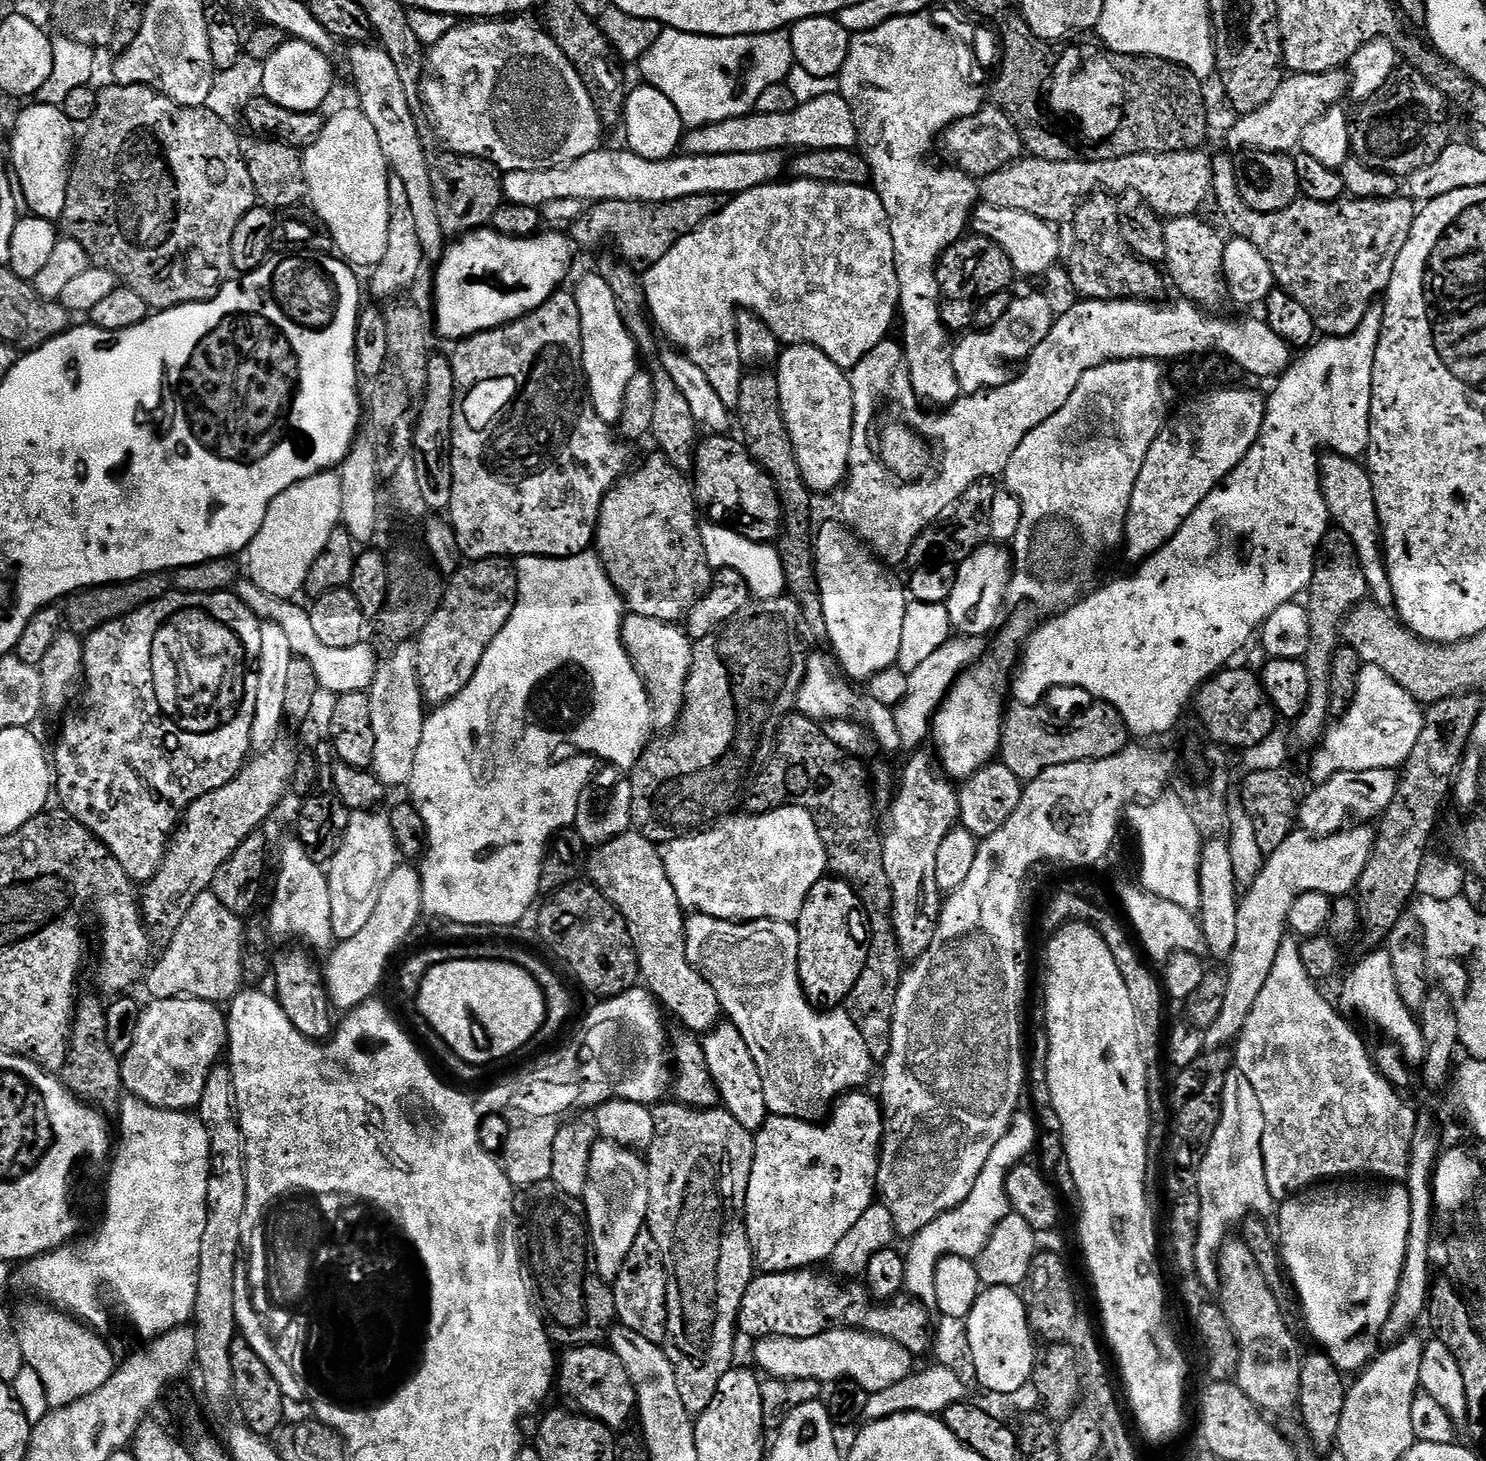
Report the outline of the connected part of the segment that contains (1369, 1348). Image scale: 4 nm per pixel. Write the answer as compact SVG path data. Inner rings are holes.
M1321 1182L1288 1197L1279 1205L1279 1255L1286 1276L1296 1287L1304 1324L1320 1343L1319 1351L1328 1356L1341 1373L1359 1374L1377 1355L1378 1341L1386 1326L1399 1289L1410 1231L1410 1194L1403 1183L1392 1182L1375 1188L1372 1182Z

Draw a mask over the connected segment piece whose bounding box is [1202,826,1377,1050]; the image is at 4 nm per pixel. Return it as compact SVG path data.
M1348 826L1332 836L1319 838L1303 830L1293 831L1286 842L1282 842L1282 846L1265 859L1264 868L1245 893L1246 898L1244 896L1239 901L1237 938L1226 964L1226 994L1222 998L1222 1010L1218 1010L1218 1022L1203 1029L1205 1049L1228 1048L1246 1026L1246 1018L1250 1018L1254 1001L1262 986L1266 986L1266 978L1270 978L1274 958L1278 958L1278 950L1289 931L1286 902L1296 900L1307 892L1320 892L1331 898L1347 896L1359 885L1366 862L1370 862L1372 850L1376 847L1377 835L1368 826L1360 827L1364 828Z

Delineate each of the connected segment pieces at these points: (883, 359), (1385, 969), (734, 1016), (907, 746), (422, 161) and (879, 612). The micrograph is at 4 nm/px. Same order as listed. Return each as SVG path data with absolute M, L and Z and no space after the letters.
M889 338L879 343L874 350L866 354L858 366L849 371L849 380L851 382L851 397L854 398L855 418L853 425L860 426L868 425L876 414L882 400L894 404L899 411L899 417L903 423L915 431L916 424L910 420L910 416L914 413L921 412L922 408L919 402L919 397L912 386L910 372L903 345L895 339Z
M1372 950L1352 968L1352 973L1344 980L1344 1000L1356 1012L1361 1012L1372 1024L1377 1024L1391 1043L1400 1049L1401 1056L1412 1066L1420 1066L1425 1058L1423 1030L1420 1021L1407 1009L1399 996L1395 982L1394 967L1386 950Z
M708 920L708 932L716 936L716 948L704 936L688 936L688 961L710 982L723 1015L742 1034L766 1085L766 1106L773 1116L793 1116L799 1120L819 1121L841 1096L865 1087L874 1068L870 1050L858 1034L858 1026L844 1010L817 1010L808 1003L800 984L798 950L800 939L795 924L773 920Z
M953 635L946 643L938 647L922 666L907 675L908 689L900 704L894 708L894 722L897 723L901 746L904 750L916 750L930 736L930 721L939 710L940 704L953 691L952 683L959 681L962 674L980 663L986 655L986 643L983 636Z
M375 43L352 44L348 52L348 68L352 71L352 80L356 83L356 92L360 95L358 107L360 111L366 114L366 118L370 118L370 122L374 125L374 134L378 134L378 146L382 146L382 154L388 160L388 167L391 175L400 179L402 194L408 199L410 206L410 214L414 218L414 230L416 231L418 242L420 243L420 251L425 257L428 256L432 262L439 261L446 242L446 233L442 230L442 226L438 222L438 214L436 213L436 199L432 196L432 183L430 182L430 174L428 173L428 157L429 153L424 152L424 144L420 141L420 128L416 125L416 120L412 117L412 108L408 105L408 92L404 80L398 78L398 70L394 66L394 62L390 62L390 54L386 54L383 48Z
M839 519L824 521L819 530L814 534L814 563L816 565L817 572L817 591L818 601L822 604L822 612L824 614L824 624L826 626L826 632L828 638L834 648L832 649L833 655L839 664L839 667L849 675L846 675L849 679L862 680L862 682L869 681L875 677L880 671L893 667L897 661L900 652L900 643L902 641L902 625L904 623L905 605L906 605L906 590L902 585L902 582L891 573L893 572L889 567L885 566L885 563L876 557L869 546L862 540L858 539L854 532L842 523Z

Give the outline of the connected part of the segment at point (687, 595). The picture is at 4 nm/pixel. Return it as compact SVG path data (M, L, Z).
M655 454L645 462L641 468L633 467L631 471L620 477L616 485L604 496L604 501L600 506L600 517L596 523L596 539L594 541L595 555L600 557L600 563L604 565L604 573L610 578L610 582L616 587L616 593L624 601L624 607L633 616L642 618L654 618L667 624L676 624L687 617L688 612L707 594L708 589L714 583L714 569L708 563L706 550L704 549L703 539L700 536L701 521L696 521L698 509L694 503L694 488L690 483L689 477L680 472L661 454Z

